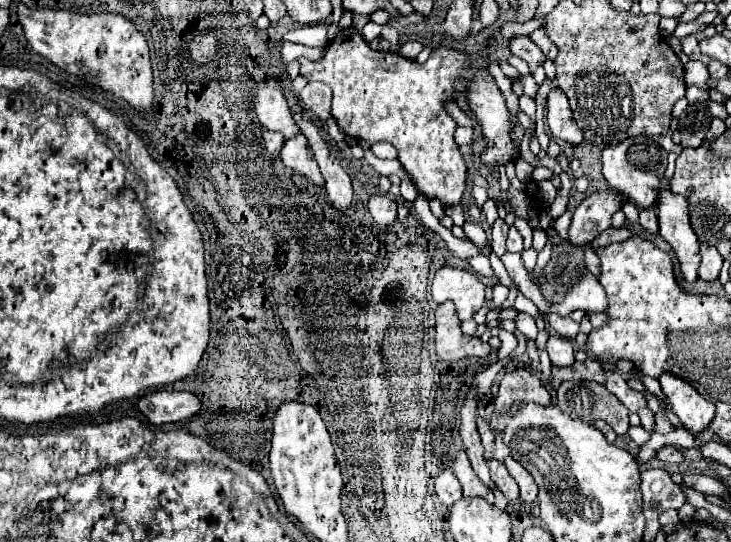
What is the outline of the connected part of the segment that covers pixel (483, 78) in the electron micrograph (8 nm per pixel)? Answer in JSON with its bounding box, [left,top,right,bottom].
[466,72,516,166]

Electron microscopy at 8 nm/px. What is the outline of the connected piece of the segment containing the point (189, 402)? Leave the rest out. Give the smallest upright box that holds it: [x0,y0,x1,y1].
[138,392,202,424]

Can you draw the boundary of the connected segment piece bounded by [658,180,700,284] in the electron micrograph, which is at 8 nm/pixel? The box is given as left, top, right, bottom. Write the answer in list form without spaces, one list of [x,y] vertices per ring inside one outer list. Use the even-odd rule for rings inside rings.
[[[660,182],[658,190],[658,222],[660,222],[660,236],[674,248],[678,260],[680,260],[680,270],[682,276],[688,284],[694,284],[698,280],[698,264],[700,264],[700,254],[698,254],[698,238],[690,226],[688,218],[688,202],[684,196],[674,196],[666,182]]]

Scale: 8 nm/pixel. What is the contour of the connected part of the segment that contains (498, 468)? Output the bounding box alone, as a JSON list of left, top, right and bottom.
[488,460,518,500]

